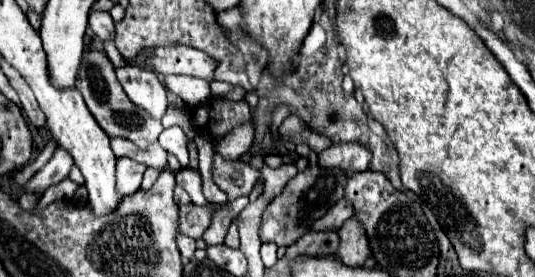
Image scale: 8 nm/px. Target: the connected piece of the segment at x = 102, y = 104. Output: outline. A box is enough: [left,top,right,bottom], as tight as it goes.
[76,50,162,148]

